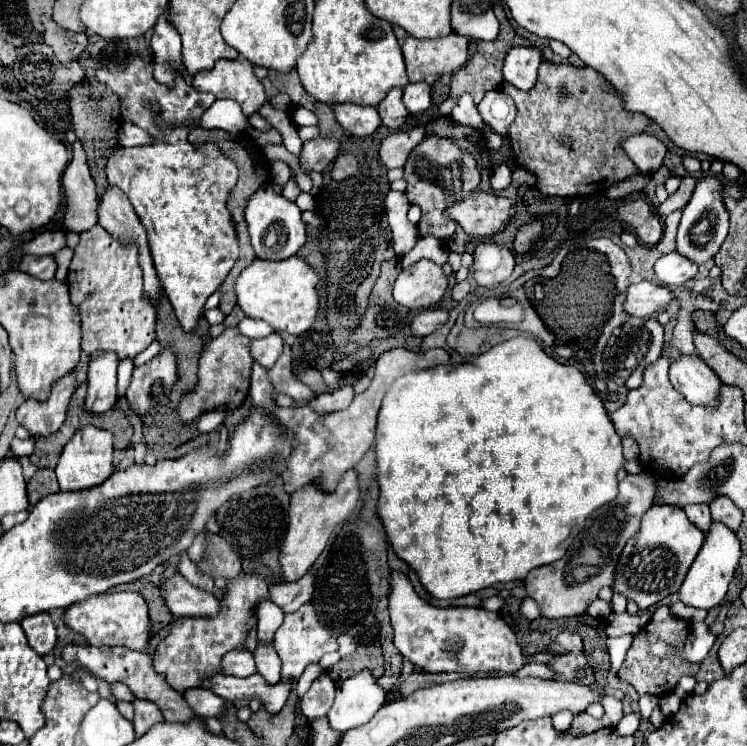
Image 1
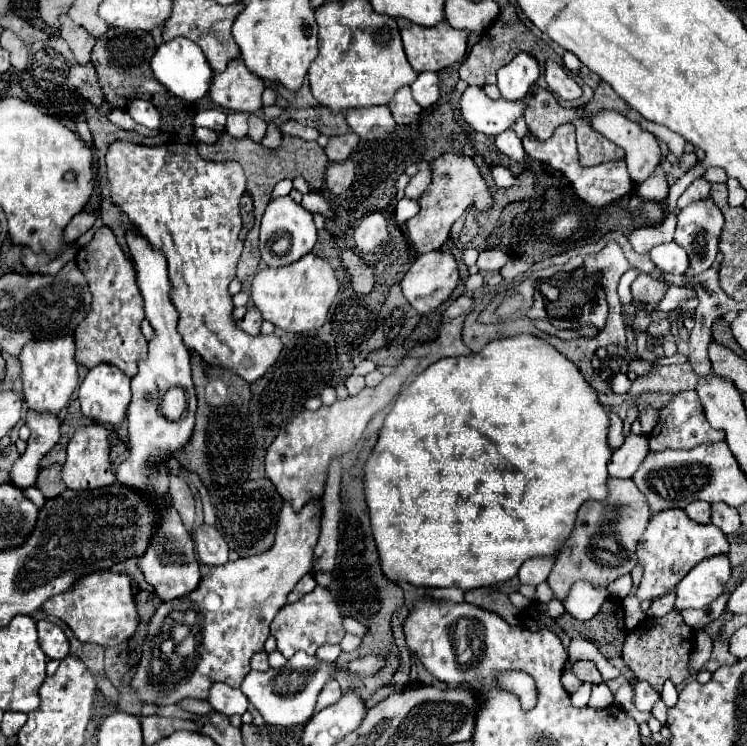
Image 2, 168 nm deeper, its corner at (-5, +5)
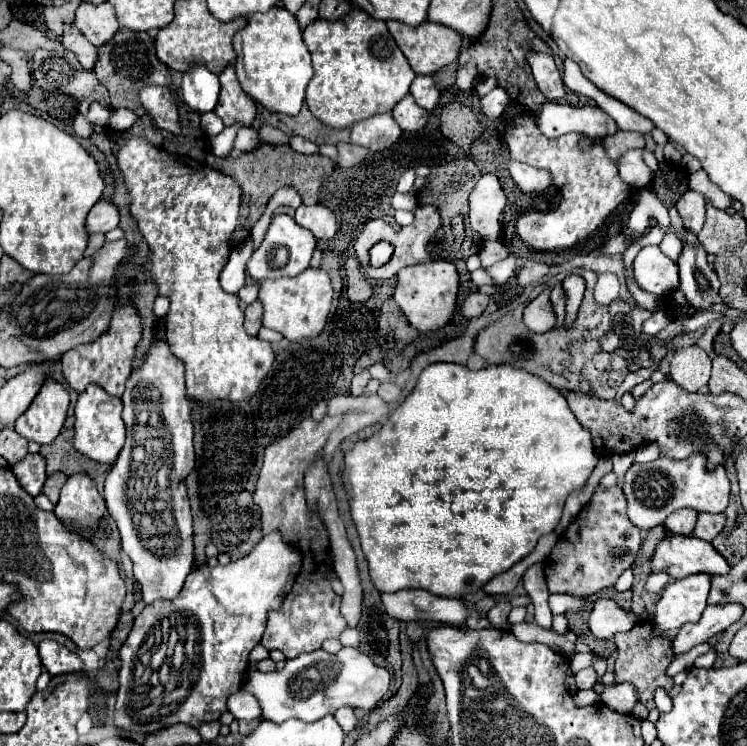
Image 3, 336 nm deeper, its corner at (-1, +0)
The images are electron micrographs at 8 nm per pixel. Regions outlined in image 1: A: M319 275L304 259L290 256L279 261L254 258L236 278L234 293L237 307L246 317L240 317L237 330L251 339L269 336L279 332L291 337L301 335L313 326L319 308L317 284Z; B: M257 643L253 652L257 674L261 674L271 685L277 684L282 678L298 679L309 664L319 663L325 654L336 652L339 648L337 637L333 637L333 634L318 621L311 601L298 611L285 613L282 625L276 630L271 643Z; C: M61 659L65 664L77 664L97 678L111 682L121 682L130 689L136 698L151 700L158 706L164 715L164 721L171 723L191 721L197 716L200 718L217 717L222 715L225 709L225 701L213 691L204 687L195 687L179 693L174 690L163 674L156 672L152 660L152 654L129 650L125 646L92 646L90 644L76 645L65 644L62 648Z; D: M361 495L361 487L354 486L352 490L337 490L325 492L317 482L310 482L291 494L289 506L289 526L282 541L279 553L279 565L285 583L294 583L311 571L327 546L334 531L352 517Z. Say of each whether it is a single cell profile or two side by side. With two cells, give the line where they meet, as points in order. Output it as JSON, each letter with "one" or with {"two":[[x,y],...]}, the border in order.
{"A":{"two":[[246,317],[262,319],[275,331]]},"B":{"two":[[273,642],[281,662],[280,674],[283,677]]},"C":{"two":[[181,693],[185,703],[198,715]]},"D":"one"}

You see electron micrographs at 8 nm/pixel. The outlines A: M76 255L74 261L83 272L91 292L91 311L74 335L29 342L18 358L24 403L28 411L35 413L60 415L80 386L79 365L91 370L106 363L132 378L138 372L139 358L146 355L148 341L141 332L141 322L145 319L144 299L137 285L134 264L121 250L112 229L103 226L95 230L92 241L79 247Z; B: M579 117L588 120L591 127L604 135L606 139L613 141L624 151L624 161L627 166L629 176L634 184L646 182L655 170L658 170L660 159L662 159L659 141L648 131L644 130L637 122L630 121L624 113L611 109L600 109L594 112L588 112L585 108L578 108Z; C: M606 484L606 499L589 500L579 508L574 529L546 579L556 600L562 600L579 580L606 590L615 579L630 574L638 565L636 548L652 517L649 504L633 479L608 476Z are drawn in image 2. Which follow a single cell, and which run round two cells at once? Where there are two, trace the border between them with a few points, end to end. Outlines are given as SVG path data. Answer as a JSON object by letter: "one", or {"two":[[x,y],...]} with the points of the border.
{"A":{"two":[[74,335],[74,360],[78,365]]},"B":"one","C":"one"}

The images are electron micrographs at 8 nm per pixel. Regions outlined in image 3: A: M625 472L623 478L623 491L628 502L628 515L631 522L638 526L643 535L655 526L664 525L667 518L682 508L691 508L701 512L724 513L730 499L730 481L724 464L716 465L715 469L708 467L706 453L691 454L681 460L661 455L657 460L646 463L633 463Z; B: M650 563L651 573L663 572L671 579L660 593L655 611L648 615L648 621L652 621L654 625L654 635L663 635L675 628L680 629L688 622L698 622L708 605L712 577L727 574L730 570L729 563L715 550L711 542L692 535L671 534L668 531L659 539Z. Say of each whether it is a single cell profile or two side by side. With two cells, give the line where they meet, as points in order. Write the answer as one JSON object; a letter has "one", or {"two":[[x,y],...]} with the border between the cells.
{"A":"one","B":{"two":[[712,576],[709,573],[699,572],[671,580]]}}

